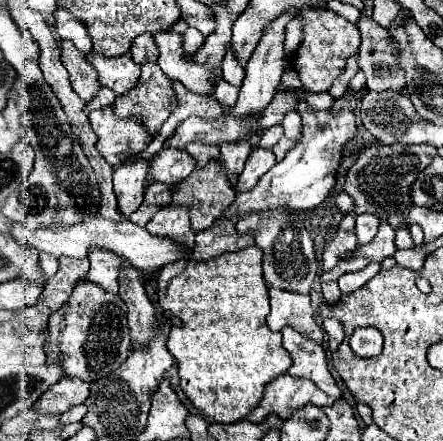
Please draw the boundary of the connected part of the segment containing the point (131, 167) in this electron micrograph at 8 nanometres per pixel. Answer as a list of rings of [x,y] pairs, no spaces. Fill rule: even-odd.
[[[134,160],[114,168],[114,192],[118,198],[118,208],[124,216],[134,212],[144,198],[146,176],[150,172],[150,160]]]

